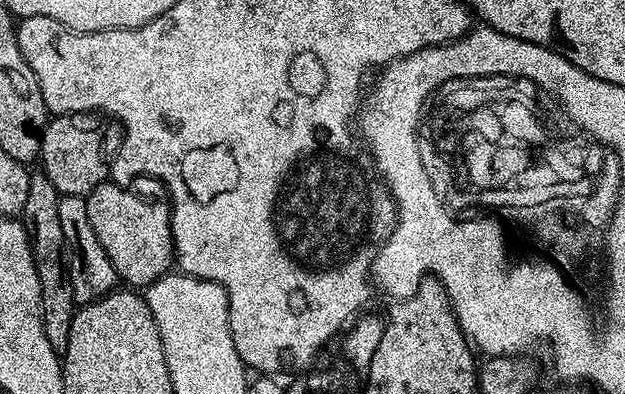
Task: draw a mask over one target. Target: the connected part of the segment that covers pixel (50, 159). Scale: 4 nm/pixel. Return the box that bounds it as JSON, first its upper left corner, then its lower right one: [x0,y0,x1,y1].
[39,114,109,196]

